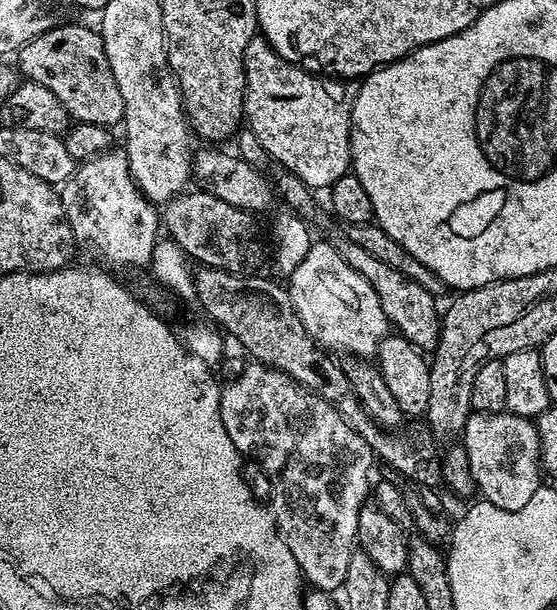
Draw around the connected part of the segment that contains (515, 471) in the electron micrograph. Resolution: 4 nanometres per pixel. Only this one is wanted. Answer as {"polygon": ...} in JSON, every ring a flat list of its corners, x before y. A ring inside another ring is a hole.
{"polygon":[[508,410,495,415,476,411,463,427,461,445,467,451,478,494,486,502,497,505,497,509,521,509,541,486,539,429,532,420,512,415]]}

